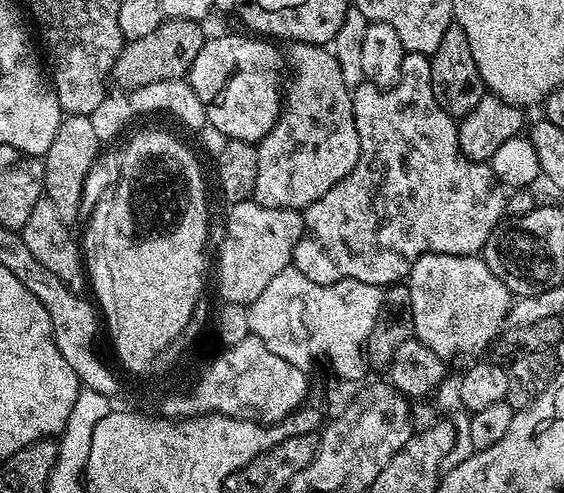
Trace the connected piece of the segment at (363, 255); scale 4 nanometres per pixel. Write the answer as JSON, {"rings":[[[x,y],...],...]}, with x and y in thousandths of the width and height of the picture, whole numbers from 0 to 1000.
{"rings":[[[727,103],[715,116],[711,154],[700,174],[677,181],[649,164],[637,170],[635,176],[624,178],[629,262],[637,270],[637,327],[629,327],[629,343],[622,343],[622,351],[615,351],[615,359],[608,359],[608,367],[601,367],[601,375],[580,383],[580,391],[573,391],[573,400],[566,408],[559,408],[551,418],[539,422],[541,471],[534,477],[534,487],[523,497],[518,531],[518,540],[527,542],[530,554],[537,554],[537,562],[544,562],[566,578],[587,578],[610,566],[621,566],[622,570],[644,570],[651,578],[665,578],[681,586],[691,578],[709,576],[723,560],[745,517],[844,519],[853,509],[849,507],[851,501],[865,485],[869,491],[871,479],[890,450],[892,438],[897,434],[897,389],[874,357],[874,347],[865,331],[835,327],[821,310],[821,302],[814,302],[812,243],[794,233],[778,213],[778,205],[771,205],[771,181],[764,181],[764,132],[761,122],[762,114],[745,112],[741,103]]]}

